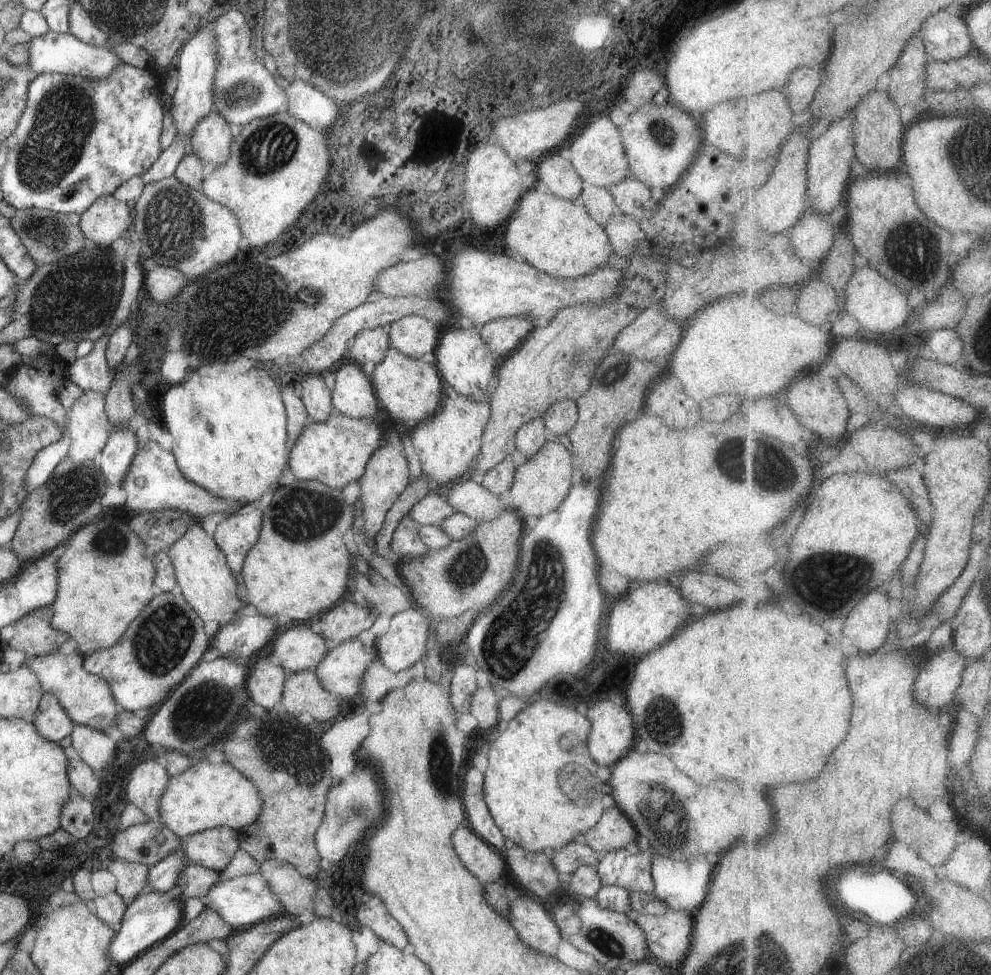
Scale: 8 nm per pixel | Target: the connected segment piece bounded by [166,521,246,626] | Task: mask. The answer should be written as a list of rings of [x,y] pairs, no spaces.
[[[197,521],[166,552],[175,572],[177,591],[203,622],[217,620],[220,626],[237,618],[235,612],[246,605],[238,598],[239,579],[230,571],[225,555],[213,538]]]

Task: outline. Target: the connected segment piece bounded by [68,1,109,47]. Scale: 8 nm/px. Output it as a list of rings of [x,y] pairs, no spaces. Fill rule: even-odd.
[[[72,1],[69,5],[68,17],[68,33],[78,38],[81,42],[102,47],[109,40],[108,36],[98,28],[78,1]]]

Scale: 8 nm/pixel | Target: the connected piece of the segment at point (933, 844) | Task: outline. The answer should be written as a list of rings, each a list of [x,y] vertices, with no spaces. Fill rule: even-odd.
[[[902,798],[894,808],[894,832],[902,842],[908,842],[914,850],[918,850],[928,862],[942,866],[954,856],[962,828],[958,822],[938,822],[934,816],[930,818],[930,812],[922,810],[914,798]]]

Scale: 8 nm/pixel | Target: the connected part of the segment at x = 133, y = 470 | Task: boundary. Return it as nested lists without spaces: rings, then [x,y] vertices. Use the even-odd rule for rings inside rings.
[[[146,442],[144,447],[140,448],[121,488],[127,495],[125,506],[132,512],[139,513],[171,509],[188,513],[194,518],[208,513],[218,514],[218,512],[233,515],[248,503],[222,499],[188,481],[178,469],[174,454],[170,451],[168,444],[160,446],[156,442]]]

